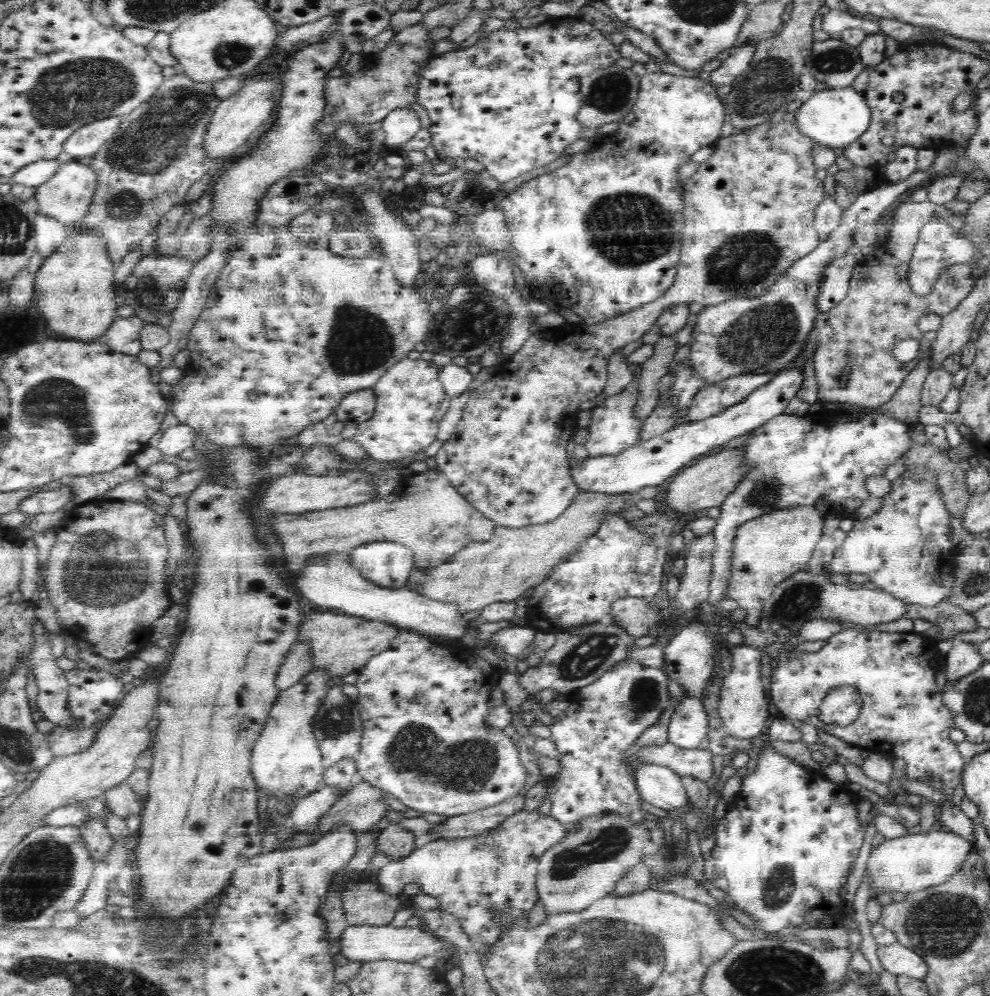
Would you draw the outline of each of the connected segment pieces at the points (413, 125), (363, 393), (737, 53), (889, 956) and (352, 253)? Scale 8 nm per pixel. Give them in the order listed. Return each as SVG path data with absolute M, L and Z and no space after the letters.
M398 106L381 120L386 132L385 145L399 151L399 145L412 139L421 129L420 116L410 106Z
M373 387L360 388L348 393L337 407L336 414L344 423L362 423L372 418L377 405L377 394Z
M742 45L731 49L730 56L721 62L716 70L706 72L702 77L706 83L712 87L731 85L734 78L746 70L752 54L754 54L754 45Z
M898 942L877 948L881 966L892 974L904 974L924 979L928 974L928 963L915 950Z
M341 224L328 234L327 248L328 251L343 257L366 258L372 256L371 238L368 234L360 230L350 230L342 228Z

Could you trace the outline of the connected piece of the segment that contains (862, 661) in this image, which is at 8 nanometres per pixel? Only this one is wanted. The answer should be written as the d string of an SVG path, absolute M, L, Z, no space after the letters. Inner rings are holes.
M842 629L837 634L832 634L831 638L828 638L826 644L820 648L820 650L816 650L816 652L799 652L792 651L791 653L787 653L784 649L779 650L779 664L775 670L772 672L772 695L774 709L776 714L783 715L788 719L793 719L795 724L799 724L799 721L806 722L815 727L818 733L826 733L842 740L845 740L847 743L851 745L856 745L857 747L861 747L866 751L870 751L871 754L883 754L883 753L893 753L896 757L902 758L902 760L906 761L906 769L907 776L910 779L917 779L929 786L936 791L942 792L944 794L944 800L941 803L935 802L934 804L939 804L937 807L937 824L944 825L946 828L950 830L956 831L958 834L963 834L968 838L973 837L973 824L969 815L963 811L960 807L954 805L954 800L952 800L952 796L954 796L954 788L958 786L961 782L961 778L963 777L963 772L966 766L968 766L968 760L966 758L962 758L960 752L958 752L958 748L956 747L956 743L950 739L950 730L954 728L954 721L952 718L952 713L944 706L943 696L938 693L937 684L935 680L936 670L943 663L943 655L940 653L940 649L938 649L938 642L929 638L929 636L925 634L917 634L914 632L874 632L868 633L864 631L856 631L854 629ZM842 684L854 684L858 689L860 689L860 695L863 697L863 708L858 712L858 716L854 718L854 724L848 725L829 725L827 722L824 722L819 716L819 708L822 706L824 697L827 696L827 692L830 691L833 687L838 687Z

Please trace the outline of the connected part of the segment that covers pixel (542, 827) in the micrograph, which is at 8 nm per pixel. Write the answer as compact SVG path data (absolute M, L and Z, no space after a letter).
M520 811L482 835L450 840L436 838L414 849L408 857L390 861L379 868L374 886L398 896L406 884L417 882L422 893L441 900L440 909L456 917L476 944L494 942L498 931L486 904L497 904L510 915L526 917L539 900L536 882L540 854L566 833L565 825L550 813Z

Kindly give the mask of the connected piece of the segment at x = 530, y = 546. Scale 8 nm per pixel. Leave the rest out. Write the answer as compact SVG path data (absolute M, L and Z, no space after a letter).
M578 488L578 494L572 498L570 506L562 510L560 516L556 516L550 522L544 524L526 524L526 526L497 525L492 532L492 537L487 541L470 542L464 550L459 550L451 556L448 562L443 562L436 567L423 570L414 570L410 575L406 586L418 594L430 598L436 598L444 602L455 602L459 605L460 611L480 611L484 606L493 602L515 600L529 588L544 582L549 578L550 573L565 560L568 560L572 553L575 553L584 543L588 542L601 529L606 517L622 516L628 511L628 494L631 494L636 504L640 499L635 492L596 492L595 490L582 490Z

